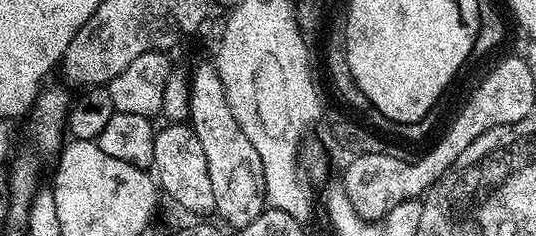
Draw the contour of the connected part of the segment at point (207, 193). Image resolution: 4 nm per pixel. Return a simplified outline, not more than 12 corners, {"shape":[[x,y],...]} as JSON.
{"shape":[[186,122],[155,132],[153,178],[183,211],[215,211],[209,165]]}

